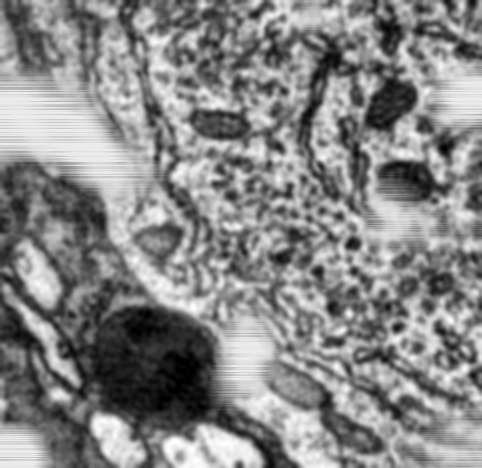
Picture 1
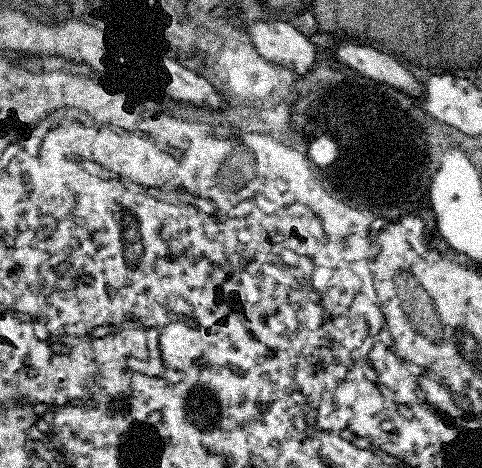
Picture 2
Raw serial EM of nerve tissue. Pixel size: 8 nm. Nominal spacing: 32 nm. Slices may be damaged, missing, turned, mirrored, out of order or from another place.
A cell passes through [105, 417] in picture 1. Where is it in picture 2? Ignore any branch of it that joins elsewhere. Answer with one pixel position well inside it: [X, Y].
[448, 98]

